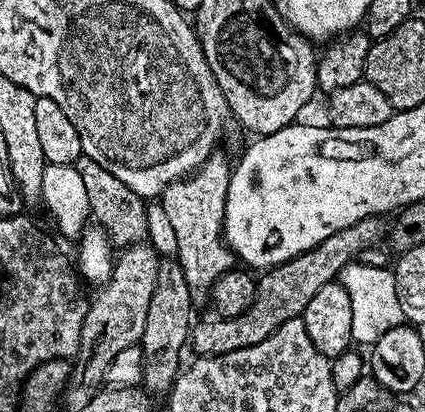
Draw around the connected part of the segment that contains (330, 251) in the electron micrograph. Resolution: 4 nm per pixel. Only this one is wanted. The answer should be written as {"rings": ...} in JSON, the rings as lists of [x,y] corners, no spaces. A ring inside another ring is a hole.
{"rings":[[[370,216],[358,218],[349,226],[338,228],[329,234],[327,240],[318,242],[311,249],[294,258],[286,258],[283,264],[273,266],[257,278],[257,291],[251,308],[239,316],[217,318],[213,322],[198,321],[191,330],[191,350],[193,354],[226,354],[241,348],[259,344],[278,330],[287,320],[301,316],[315,292],[323,285],[334,281],[346,265],[352,263],[361,249],[378,245],[386,237],[387,222],[384,217]]]}

